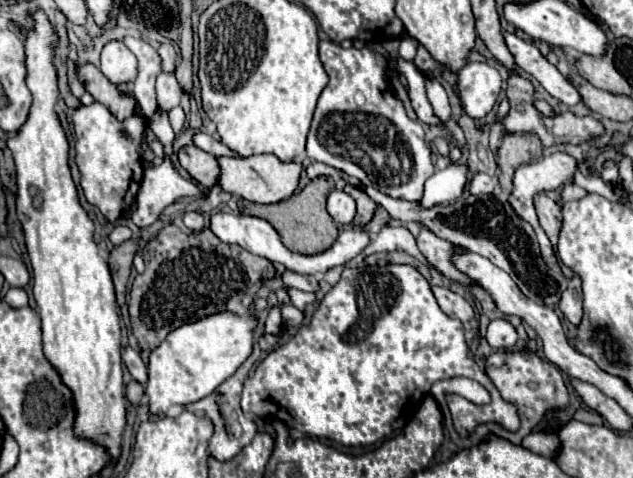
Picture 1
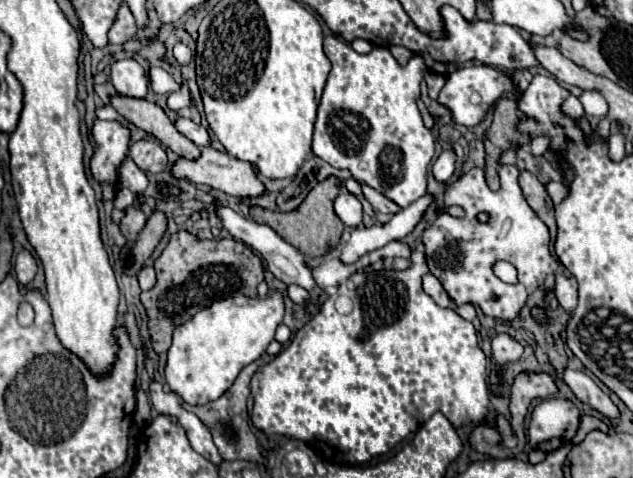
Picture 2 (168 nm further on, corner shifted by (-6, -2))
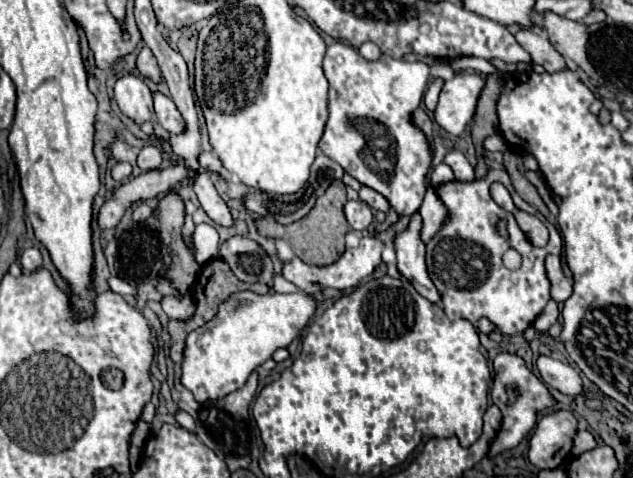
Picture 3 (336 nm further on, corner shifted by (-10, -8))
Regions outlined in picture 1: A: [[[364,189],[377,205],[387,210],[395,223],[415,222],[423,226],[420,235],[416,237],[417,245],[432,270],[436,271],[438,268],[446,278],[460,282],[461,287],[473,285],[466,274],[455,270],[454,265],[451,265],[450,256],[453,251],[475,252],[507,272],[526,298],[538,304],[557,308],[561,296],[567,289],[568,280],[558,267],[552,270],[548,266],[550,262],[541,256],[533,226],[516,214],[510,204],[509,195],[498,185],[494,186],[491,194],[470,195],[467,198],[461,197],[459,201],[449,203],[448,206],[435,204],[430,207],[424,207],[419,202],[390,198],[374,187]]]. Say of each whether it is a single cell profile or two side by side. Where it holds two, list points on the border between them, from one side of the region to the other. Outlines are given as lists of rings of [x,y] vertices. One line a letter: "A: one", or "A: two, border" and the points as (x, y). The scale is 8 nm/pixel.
A: two, border (423, 227), (425, 226), (435, 235), (464, 249)

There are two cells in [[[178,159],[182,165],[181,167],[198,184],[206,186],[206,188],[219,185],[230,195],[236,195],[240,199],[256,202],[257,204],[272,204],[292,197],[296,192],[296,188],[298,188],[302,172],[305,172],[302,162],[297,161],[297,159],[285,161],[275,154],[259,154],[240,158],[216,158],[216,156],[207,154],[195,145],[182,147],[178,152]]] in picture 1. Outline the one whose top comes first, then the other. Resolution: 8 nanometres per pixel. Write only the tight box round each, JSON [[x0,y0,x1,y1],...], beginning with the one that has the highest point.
[[178,145,221,188],[218,154,305,204]]

